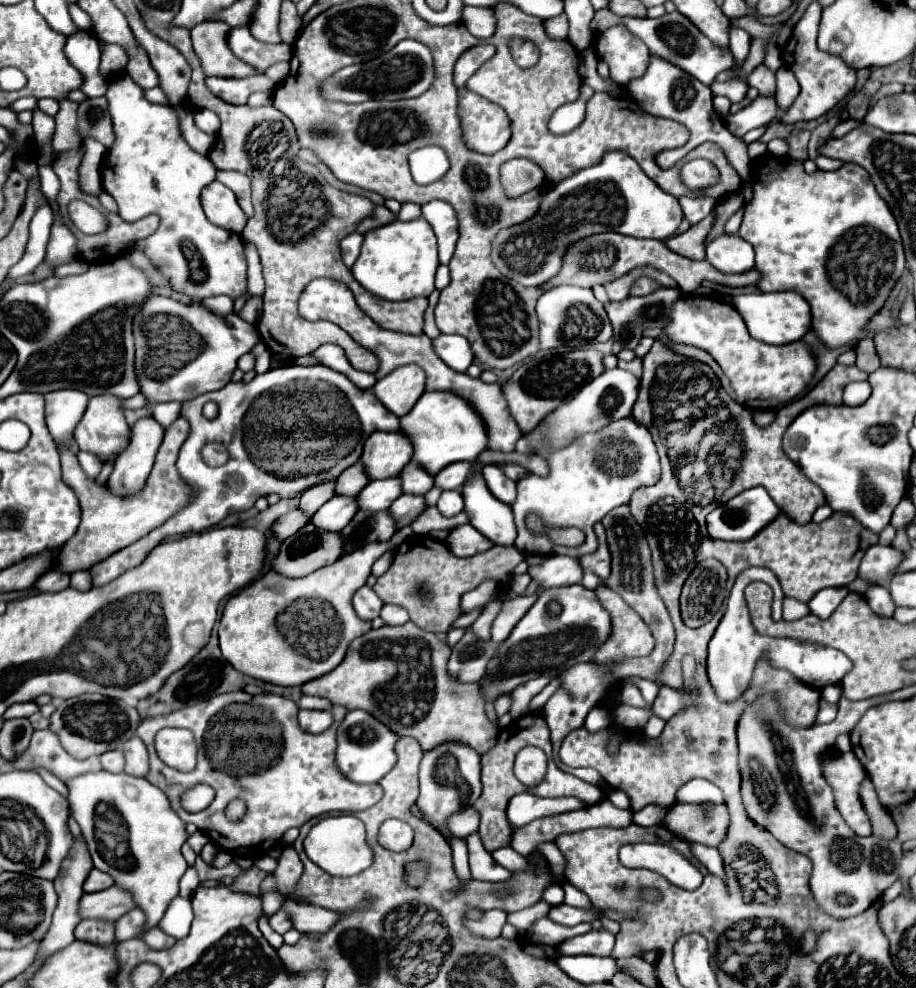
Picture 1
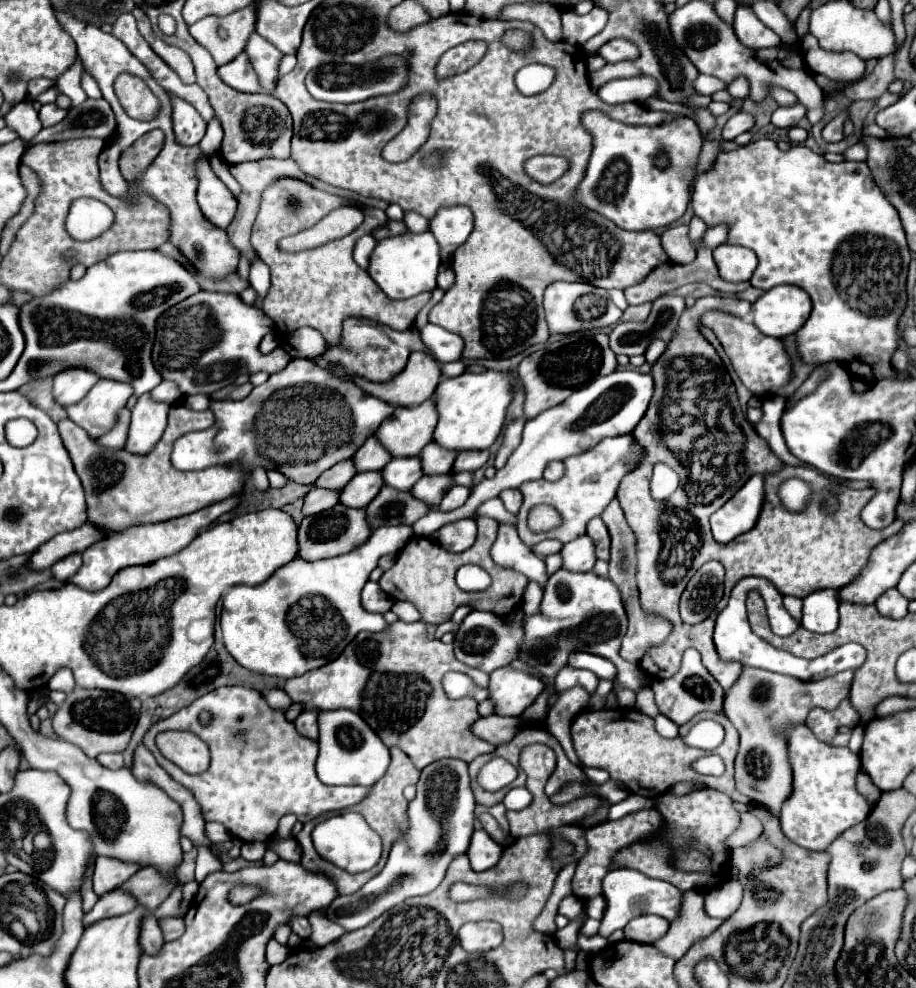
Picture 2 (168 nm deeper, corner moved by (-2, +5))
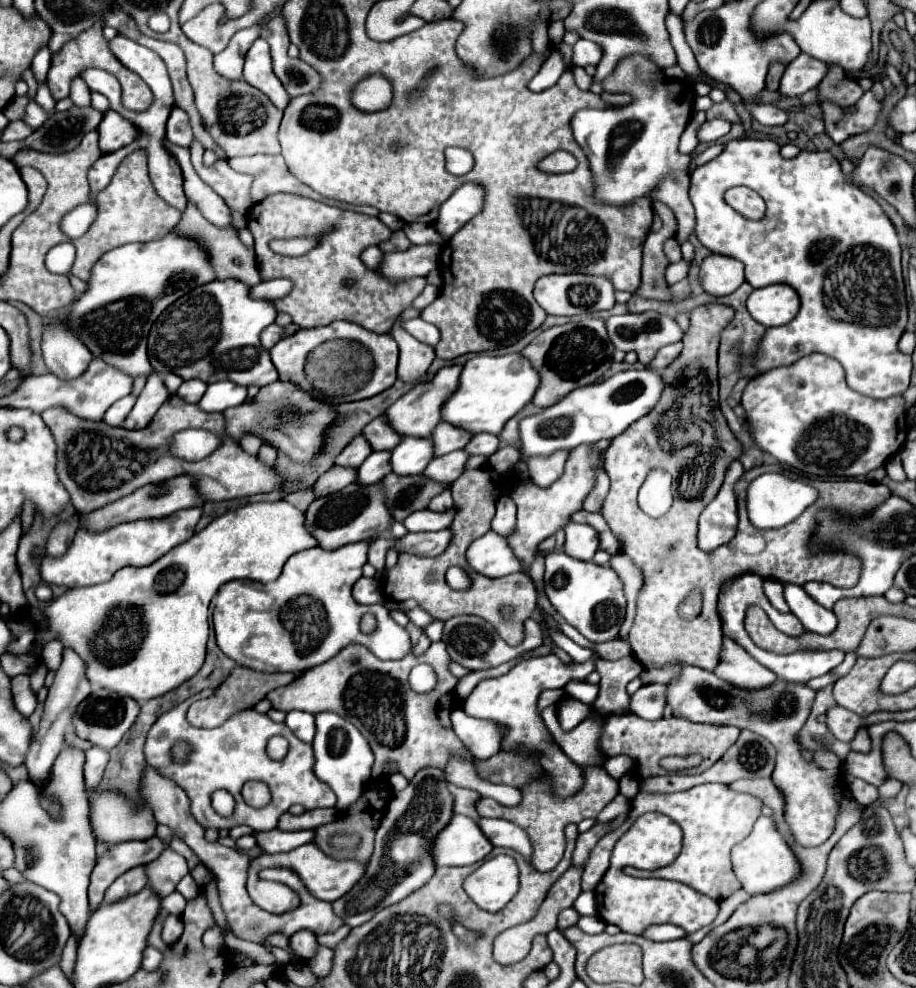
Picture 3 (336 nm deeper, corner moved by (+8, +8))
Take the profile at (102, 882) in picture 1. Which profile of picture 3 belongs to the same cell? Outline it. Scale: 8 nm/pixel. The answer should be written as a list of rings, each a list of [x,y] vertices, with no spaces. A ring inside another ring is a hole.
[[[158,836],[150,840],[136,840],[136,842],[122,842],[116,846],[110,846],[98,860],[90,876],[90,886],[88,886],[88,896],[90,896],[90,910],[94,912],[102,898],[106,888],[122,876],[126,870],[134,866],[144,866],[152,862],[154,858],[160,856],[164,850],[164,844]]]

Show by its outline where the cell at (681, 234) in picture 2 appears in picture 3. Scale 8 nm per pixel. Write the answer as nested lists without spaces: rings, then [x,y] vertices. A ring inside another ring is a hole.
[[[668,238],[668,240],[664,242],[664,254],[668,256],[668,260],[670,260],[670,262],[678,262],[678,260],[682,260],[680,244],[678,244],[678,240],[676,240],[676,238]]]

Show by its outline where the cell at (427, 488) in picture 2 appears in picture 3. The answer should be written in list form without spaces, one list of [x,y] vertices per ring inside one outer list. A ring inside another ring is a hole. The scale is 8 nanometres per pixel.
[[[456,450],[454,454],[446,454],[446,458],[434,458],[422,472],[424,478],[438,482],[438,484],[452,484],[464,470],[466,454],[462,450]]]

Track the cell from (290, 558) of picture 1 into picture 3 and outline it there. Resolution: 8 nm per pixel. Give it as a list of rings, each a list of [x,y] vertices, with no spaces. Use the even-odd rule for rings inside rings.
[[[378,482],[374,486],[350,484],[336,494],[330,494],[326,498],[316,498],[306,510],[304,526],[308,534],[316,538],[320,548],[336,550],[346,544],[382,534],[390,526],[390,520],[392,518],[390,514],[386,514],[386,506],[382,506],[382,484]]]

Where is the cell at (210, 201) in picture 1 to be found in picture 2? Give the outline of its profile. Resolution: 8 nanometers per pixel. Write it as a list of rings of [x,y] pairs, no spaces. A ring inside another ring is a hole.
[[[208,157],[198,159],[198,205],[204,217],[220,229],[226,229],[236,213],[236,199],[230,189],[216,177]]]

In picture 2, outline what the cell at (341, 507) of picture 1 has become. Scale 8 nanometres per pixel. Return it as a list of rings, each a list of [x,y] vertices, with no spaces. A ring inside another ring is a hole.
[[[366,471],[366,473],[358,473],[344,489],[340,495],[340,503],[344,503],[346,507],[356,507],[356,509],[364,509],[368,507],[368,503],[372,501],[372,497],[376,497],[376,493],[384,487],[384,481],[380,477],[380,471]]]

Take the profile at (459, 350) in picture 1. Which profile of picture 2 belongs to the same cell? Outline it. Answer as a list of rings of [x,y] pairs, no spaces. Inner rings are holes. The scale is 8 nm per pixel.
[[[428,323],[424,329],[420,329],[420,339],[440,363],[458,361],[462,357],[464,341],[460,339],[460,335],[444,329],[444,327]]]

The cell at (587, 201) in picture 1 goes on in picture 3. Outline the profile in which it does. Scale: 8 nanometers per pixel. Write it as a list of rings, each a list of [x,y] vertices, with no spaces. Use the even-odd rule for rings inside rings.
[[[642,56],[624,58],[602,86],[606,92],[632,94],[634,104],[610,110],[578,110],[570,126],[594,174],[594,198],[614,208],[628,208],[640,198],[666,204],[676,216],[676,239],[682,244],[694,232],[694,208],[688,200],[688,166],[692,156],[682,154],[678,142],[692,116],[694,90],[668,88],[666,82],[654,84],[652,76],[656,72],[658,68]]]

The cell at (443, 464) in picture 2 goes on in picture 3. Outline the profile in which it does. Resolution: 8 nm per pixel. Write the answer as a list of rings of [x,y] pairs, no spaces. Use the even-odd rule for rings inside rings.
[[[440,422],[434,432],[432,432],[432,448],[434,448],[434,456],[446,456],[454,450],[462,450],[462,446],[466,446],[466,442],[472,438],[472,434],[466,434],[464,430],[458,430],[446,422]]]

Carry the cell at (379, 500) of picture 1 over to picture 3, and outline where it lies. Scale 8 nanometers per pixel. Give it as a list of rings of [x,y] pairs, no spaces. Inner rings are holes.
[[[404,438],[392,450],[392,472],[398,476],[420,474],[434,456],[430,454],[430,438]]]

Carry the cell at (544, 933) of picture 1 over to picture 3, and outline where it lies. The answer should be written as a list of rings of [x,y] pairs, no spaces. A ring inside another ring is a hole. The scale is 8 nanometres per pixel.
[[[580,916],[578,926],[586,932],[586,934],[600,934],[606,926],[606,922],[602,922],[602,918],[598,916]]]

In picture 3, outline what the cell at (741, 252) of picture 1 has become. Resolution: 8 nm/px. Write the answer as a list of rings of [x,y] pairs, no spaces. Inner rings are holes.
[[[708,254],[700,264],[700,282],[704,292],[712,296],[732,294],[744,282],[744,266],[736,258]]]

